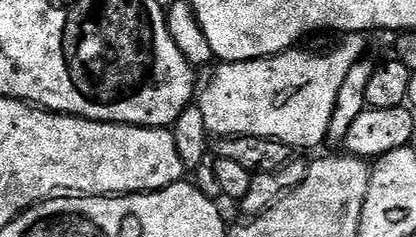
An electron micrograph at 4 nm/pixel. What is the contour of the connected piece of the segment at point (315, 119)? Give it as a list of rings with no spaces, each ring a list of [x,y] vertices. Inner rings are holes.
[[[340,45],[329,53],[303,53],[302,50],[303,48],[293,47],[288,52],[273,57],[239,62],[238,67],[220,67],[213,75],[212,82],[205,89],[203,86],[198,93],[198,107],[209,134],[217,138],[250,135],[278,139],[296,151],[312,149],[326,141],[330,119],[338,103],[338,91],[361,53],[354,45]]]

